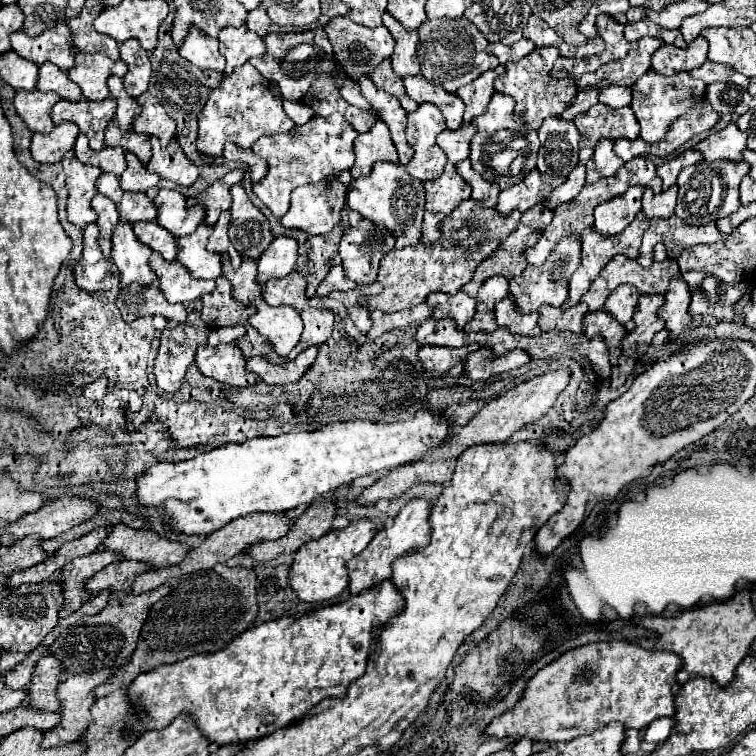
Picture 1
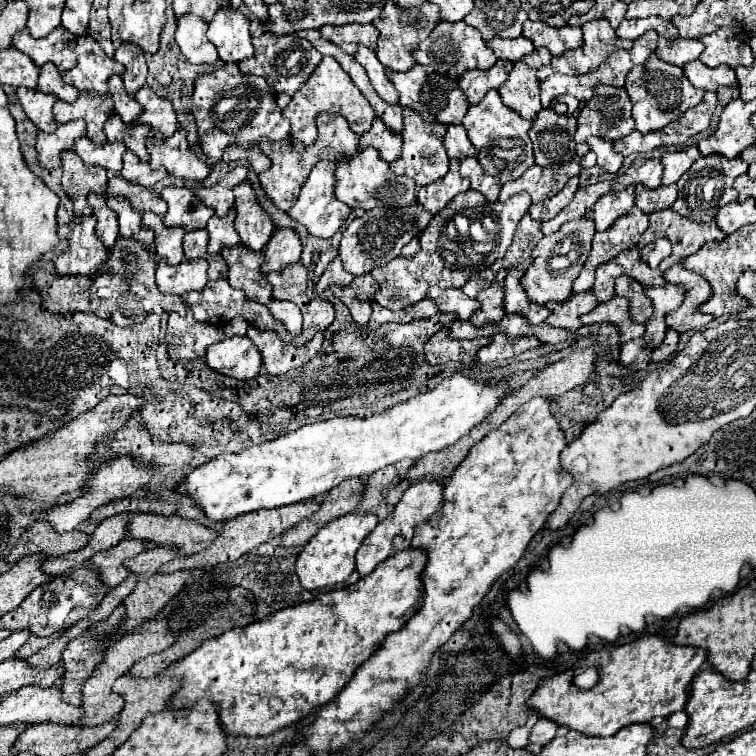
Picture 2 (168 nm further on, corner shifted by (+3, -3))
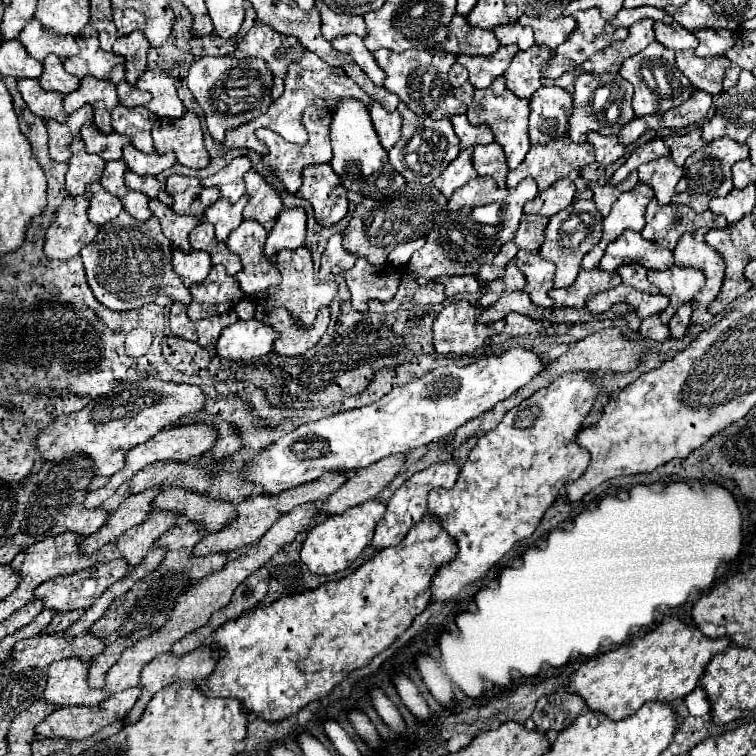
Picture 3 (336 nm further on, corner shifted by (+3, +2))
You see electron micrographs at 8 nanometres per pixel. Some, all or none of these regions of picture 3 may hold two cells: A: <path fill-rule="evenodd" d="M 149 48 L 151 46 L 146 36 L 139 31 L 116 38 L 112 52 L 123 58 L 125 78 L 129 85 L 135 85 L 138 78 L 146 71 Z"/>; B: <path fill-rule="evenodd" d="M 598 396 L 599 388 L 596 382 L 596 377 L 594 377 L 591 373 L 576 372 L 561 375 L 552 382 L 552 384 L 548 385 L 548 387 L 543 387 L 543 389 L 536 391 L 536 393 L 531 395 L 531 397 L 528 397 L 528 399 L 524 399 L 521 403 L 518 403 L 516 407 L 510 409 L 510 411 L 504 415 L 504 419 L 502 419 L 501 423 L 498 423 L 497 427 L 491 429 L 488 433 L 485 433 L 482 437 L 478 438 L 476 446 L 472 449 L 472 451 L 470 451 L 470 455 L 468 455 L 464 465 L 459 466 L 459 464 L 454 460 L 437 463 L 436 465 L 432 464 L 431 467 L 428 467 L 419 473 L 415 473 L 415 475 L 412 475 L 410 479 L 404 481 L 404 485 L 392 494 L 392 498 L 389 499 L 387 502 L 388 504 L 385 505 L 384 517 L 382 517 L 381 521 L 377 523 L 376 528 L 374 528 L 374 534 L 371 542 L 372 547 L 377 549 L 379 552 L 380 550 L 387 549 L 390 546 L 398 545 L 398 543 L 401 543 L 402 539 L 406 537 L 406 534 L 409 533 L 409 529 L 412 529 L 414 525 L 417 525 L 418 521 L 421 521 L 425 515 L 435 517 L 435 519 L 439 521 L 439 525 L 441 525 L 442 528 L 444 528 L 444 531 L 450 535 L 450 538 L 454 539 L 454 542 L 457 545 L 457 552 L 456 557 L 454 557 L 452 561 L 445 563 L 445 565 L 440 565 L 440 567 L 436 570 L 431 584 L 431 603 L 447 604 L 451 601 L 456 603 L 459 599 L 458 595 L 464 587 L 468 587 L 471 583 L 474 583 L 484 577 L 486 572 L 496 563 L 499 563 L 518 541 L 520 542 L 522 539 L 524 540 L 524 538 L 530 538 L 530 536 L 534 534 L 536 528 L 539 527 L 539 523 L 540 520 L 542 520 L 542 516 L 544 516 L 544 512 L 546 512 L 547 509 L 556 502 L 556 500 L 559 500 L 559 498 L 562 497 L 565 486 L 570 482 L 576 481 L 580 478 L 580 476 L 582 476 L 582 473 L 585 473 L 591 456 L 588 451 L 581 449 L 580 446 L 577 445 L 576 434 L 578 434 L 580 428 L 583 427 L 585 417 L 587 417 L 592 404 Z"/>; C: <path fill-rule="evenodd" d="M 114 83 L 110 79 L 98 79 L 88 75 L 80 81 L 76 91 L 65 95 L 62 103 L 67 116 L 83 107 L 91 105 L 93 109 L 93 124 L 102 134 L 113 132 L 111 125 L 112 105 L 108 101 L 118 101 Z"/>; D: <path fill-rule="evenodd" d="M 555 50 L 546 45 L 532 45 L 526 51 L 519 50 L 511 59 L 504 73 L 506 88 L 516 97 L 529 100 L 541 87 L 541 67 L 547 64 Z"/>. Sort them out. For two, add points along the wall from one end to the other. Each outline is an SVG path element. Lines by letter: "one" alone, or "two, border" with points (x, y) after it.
A: one
B: two, border (461, 466), (456, 480), (450, 488), (434, 488), (427, 495), (427, 514)
C: one
D: one

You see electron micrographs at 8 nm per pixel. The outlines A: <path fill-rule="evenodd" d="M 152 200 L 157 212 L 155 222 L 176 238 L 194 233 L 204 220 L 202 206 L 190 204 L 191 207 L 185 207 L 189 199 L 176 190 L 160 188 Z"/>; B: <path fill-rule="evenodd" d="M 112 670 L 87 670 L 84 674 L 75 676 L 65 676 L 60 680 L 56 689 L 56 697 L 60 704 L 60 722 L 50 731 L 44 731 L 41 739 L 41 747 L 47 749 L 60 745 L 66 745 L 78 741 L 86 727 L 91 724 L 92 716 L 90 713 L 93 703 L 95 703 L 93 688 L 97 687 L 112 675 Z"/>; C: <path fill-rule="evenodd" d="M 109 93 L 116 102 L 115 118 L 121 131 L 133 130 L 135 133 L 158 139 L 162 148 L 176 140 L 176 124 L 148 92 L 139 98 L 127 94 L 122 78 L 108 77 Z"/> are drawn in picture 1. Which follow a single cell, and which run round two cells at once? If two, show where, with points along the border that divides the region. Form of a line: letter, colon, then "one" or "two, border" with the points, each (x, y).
A: one
B: one
C: two, border (136, 98), (139, 112), (132, 121), (131, 128)

